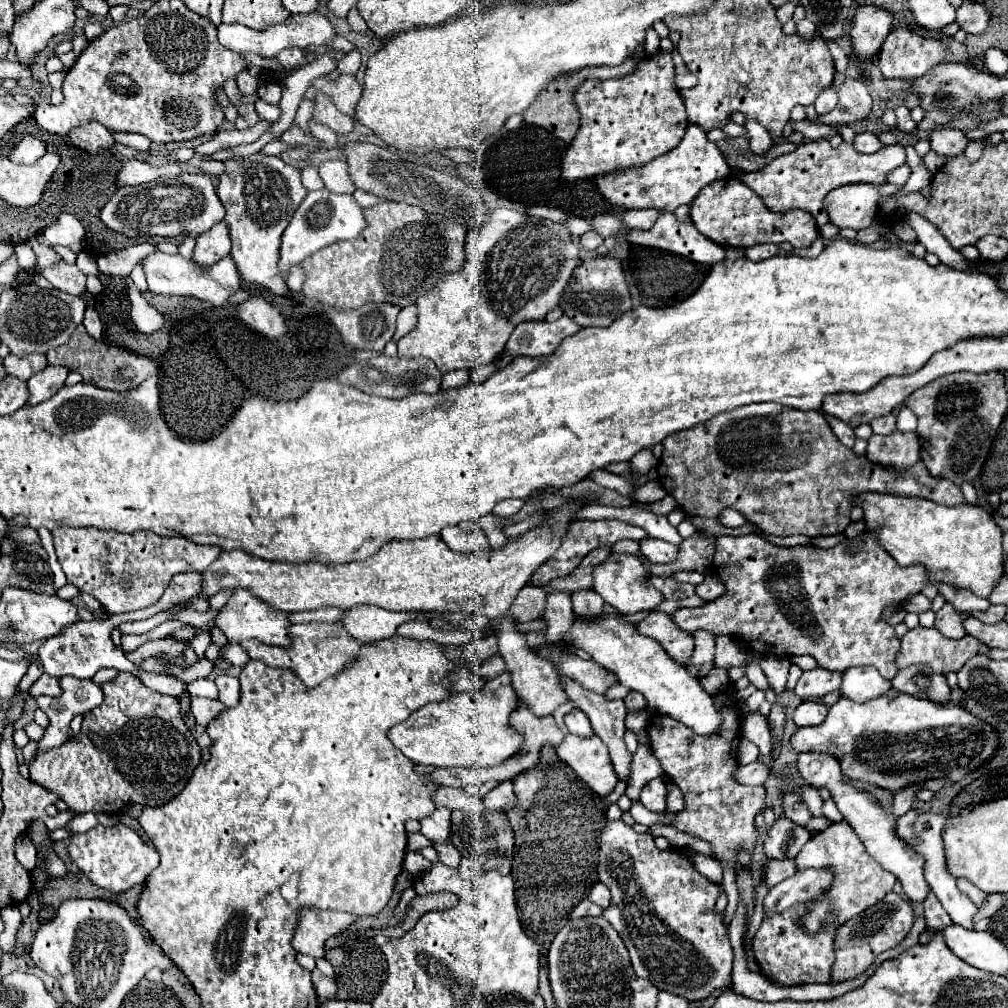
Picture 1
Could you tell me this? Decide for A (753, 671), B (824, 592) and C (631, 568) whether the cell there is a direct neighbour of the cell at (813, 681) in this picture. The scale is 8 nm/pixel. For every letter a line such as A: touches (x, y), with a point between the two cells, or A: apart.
A: apart
B: touches (829, 670)
C: apart

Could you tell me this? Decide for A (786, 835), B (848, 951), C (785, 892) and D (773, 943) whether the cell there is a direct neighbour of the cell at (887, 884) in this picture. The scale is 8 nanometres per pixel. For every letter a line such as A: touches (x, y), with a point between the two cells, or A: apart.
A: touches (803, 846)
B: touches (865, 910)
C: touches (819, 869)
D: touches (813, 934)

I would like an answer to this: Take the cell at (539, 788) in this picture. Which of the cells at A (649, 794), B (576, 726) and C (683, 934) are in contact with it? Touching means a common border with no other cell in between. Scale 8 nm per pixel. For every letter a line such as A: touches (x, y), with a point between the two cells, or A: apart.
A: apart
B: apart
C: touches (598, 851)

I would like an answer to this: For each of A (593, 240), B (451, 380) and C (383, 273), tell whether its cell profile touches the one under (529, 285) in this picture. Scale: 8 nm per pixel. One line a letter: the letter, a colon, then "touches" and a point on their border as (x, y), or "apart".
A: touches (579, 245)
B: touches (457, 369)
C: touches (448, 273)

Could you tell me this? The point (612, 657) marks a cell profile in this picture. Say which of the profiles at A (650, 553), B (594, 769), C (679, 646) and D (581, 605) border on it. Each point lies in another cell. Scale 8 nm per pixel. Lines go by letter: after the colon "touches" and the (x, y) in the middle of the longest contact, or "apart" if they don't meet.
A: apart
B: apart
C: touches (660, 644)
D: touches (590, 621)

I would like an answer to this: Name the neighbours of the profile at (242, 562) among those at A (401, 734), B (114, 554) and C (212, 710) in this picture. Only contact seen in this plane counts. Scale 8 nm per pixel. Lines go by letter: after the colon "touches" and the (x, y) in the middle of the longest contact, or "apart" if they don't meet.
A: touches (511, 684)
B: touches (211, 562)
C: apart

